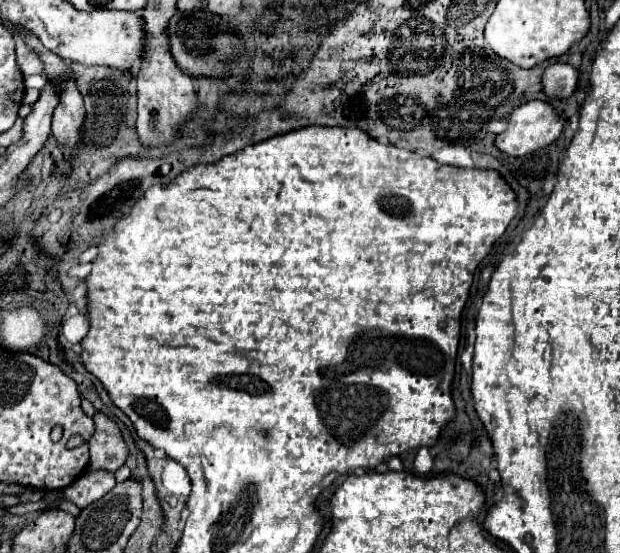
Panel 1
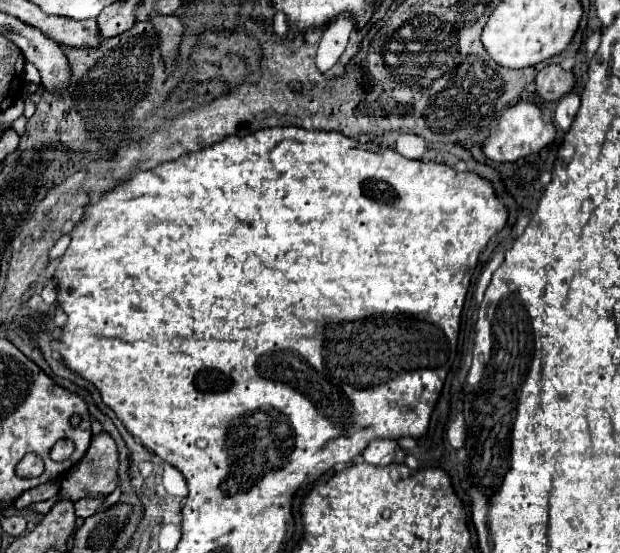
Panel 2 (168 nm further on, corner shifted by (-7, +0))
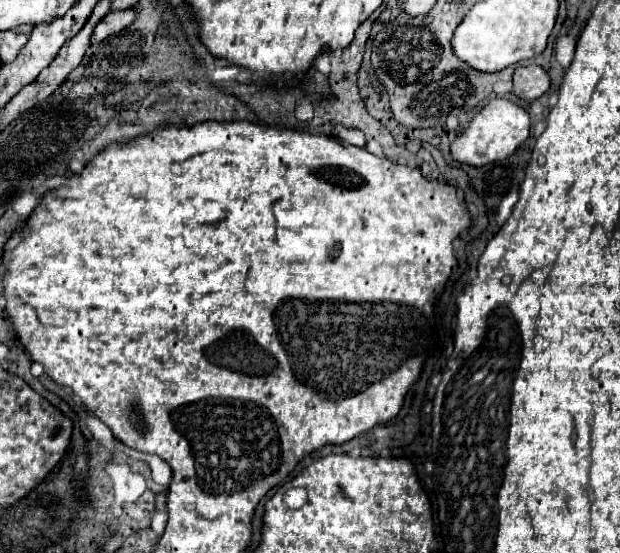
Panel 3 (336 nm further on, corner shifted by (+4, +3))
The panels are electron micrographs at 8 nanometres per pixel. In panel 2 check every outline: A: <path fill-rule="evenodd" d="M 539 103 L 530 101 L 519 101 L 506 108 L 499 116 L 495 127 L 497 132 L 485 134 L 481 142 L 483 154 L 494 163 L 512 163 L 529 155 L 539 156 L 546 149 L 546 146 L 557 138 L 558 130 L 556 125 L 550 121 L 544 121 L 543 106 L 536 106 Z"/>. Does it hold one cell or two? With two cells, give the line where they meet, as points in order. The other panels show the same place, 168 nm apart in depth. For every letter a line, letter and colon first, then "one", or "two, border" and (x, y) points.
A: one

